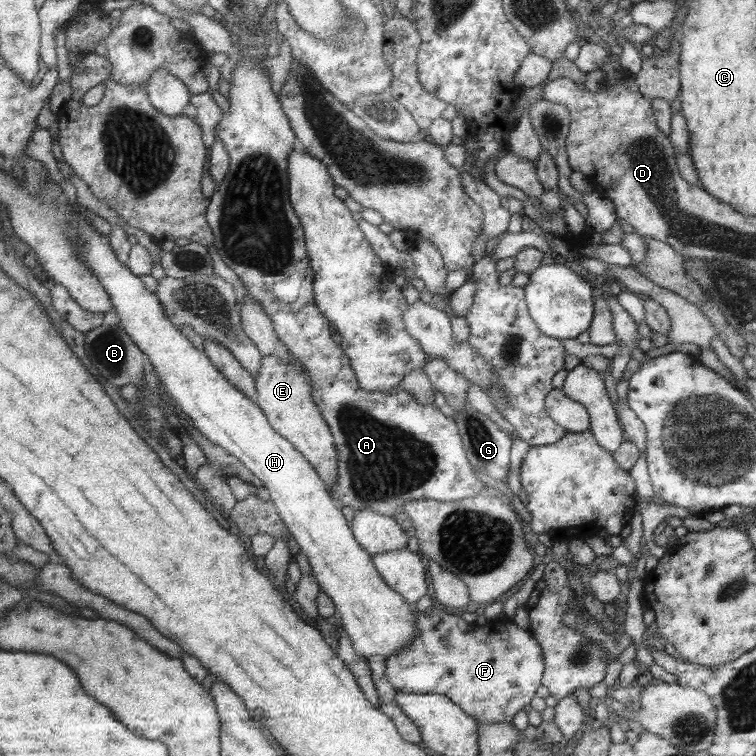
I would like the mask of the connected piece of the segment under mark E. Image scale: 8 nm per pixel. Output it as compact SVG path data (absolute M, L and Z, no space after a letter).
M291 354L286 361L273 355L265 355L261 358L255 383L256 396L253 402L268 417L272 429L288 439L312 463L327 488L332 487L338 472L335 444L332 442L332 433L312 398L312 383L305 369L294 361Z

